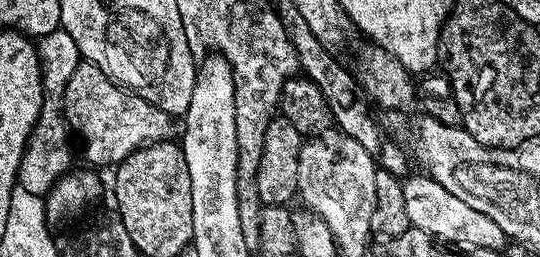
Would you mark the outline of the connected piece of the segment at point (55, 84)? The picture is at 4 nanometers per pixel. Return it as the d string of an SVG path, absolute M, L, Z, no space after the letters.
M60 27L48 35L37 38L36 48L38 62L42 68L42 110L24 147L24 155L18 168L17 185L24 187L24 191L32 191L32 195L45 198L50 189L72 169L70 165L72 133L66 124L62 100L68 87L68 79L72 79L72 71L76 71L78 66L80 54L76 47L76 39L72 39L72 35L68 35L68 31Z

